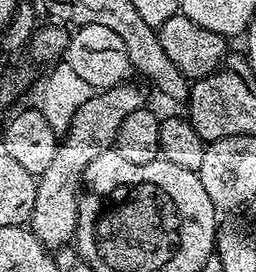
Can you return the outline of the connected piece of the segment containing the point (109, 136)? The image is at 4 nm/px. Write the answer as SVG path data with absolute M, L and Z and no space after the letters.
M125 82L97 91L85 104L80 106L70 122L67 132L63 133L58 150L54 154L54 162L38 177L33 223L46 227L44 240L47 245L68 244L76 239L76 223L78 222L78 206L84 182L84 171L98 154L109 151L113 147L122 122L134 110L145 107L146 100L132 82Z

